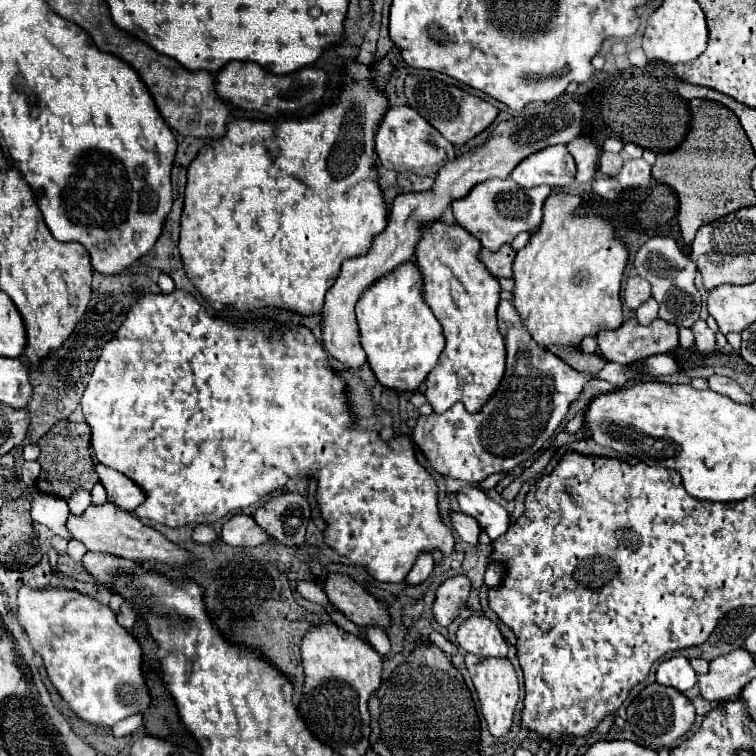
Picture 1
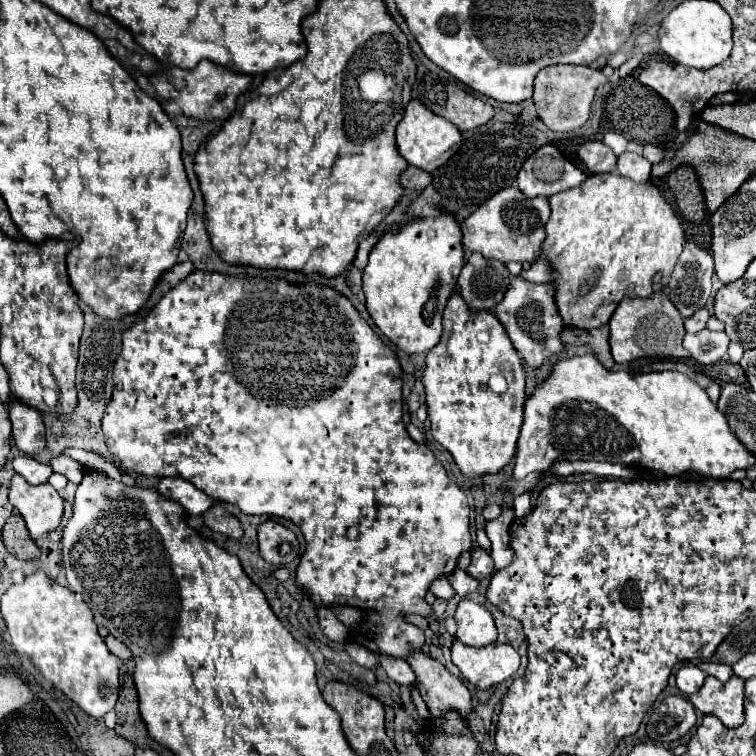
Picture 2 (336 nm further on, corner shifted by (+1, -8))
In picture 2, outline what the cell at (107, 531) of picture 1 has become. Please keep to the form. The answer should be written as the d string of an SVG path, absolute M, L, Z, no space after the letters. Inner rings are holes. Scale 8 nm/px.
M14 473L8 499L24 517L32 539L38 539L60 525L64 501L50 483L30 485L22 475Z

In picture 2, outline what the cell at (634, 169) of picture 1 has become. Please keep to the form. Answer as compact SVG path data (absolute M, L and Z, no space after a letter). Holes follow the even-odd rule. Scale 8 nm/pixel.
M626 151L618 157L620 175L630 177L632 181L638 181L638 183L650 179L650 167L652 167L652 163L648 159L644 159L642 155L638 155L638 153Z

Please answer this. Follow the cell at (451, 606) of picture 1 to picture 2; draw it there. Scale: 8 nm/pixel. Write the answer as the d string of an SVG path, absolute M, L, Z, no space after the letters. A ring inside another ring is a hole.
M482 547L472 549L472 563L468 569L468 575L472 575L474 579L482 581L484 577L488 577L494 571L494 561L490 557L488 551L484 551Z

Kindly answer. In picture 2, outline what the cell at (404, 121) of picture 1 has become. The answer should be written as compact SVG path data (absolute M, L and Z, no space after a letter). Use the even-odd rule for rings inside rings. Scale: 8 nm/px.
M412 99L406 107L404 119L398 123L396 129L396 141L398 141L398 151L400 155L410 163L416 165L428 173L432 173L434 169L438 169L440 165L444 165L444 161L448 161L462 145L462 137L460 131L444 117L432 113L430 109L426 109L420 101Z

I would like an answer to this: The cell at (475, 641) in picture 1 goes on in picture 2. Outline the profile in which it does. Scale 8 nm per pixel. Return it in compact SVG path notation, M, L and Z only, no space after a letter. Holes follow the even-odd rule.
M464 597L460 599L454 617L458 621L456 639L460 639L462 643L472 647L484 647L496 641L496 625L484 605Z

